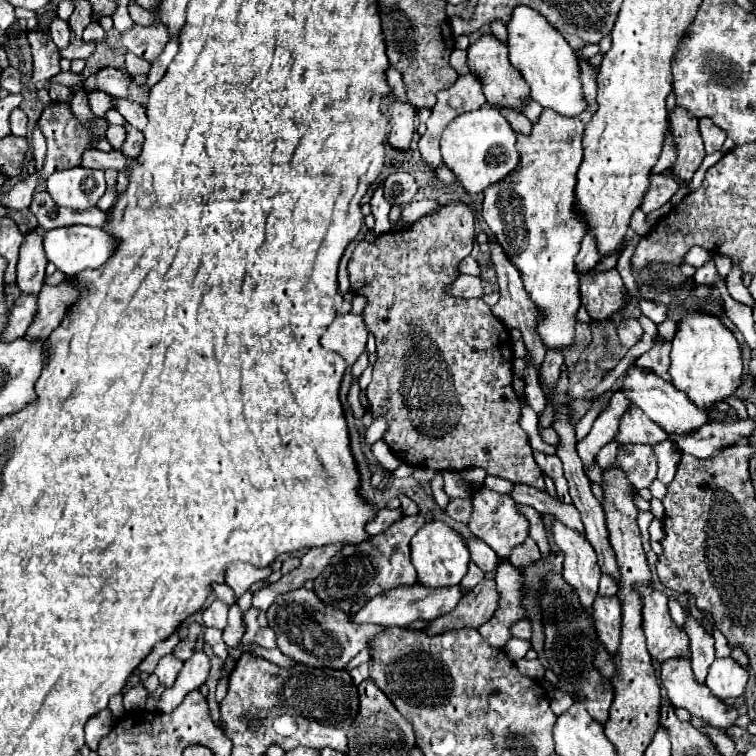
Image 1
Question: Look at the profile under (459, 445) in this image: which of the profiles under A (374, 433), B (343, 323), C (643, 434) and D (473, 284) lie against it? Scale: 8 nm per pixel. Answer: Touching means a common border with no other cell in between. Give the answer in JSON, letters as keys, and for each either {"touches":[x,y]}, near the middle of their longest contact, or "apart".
{"A":{"touches":[385,420]},"B":{"touches":[365,323]},"C":"apart","D":{"touches":[456,296]}}

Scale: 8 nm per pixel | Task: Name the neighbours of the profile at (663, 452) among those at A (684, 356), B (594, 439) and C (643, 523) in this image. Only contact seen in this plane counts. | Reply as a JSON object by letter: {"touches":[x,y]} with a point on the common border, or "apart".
{"A":"apart","B":"apart","C":"apart"}

